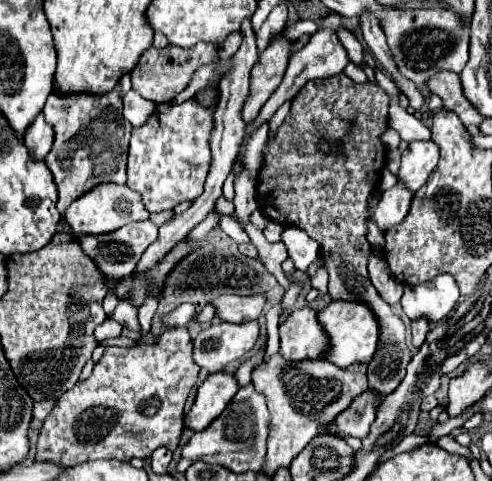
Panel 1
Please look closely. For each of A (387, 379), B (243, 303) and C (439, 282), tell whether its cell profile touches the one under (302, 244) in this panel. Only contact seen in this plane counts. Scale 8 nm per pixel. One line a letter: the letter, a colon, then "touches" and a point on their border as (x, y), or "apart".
A: touches (308, 236)
B: apart
C: apart

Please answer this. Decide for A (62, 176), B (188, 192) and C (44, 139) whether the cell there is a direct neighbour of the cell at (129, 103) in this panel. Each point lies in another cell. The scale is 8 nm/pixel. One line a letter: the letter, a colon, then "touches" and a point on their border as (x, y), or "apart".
A: touches (122, 113)
B: touches (147, 118)
C: apart

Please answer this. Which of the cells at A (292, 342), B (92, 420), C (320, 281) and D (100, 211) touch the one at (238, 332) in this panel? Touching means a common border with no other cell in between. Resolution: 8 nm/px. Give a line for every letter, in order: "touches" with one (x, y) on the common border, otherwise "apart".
A: apart
B: touches (192, 355)
C: apart
D: apart

